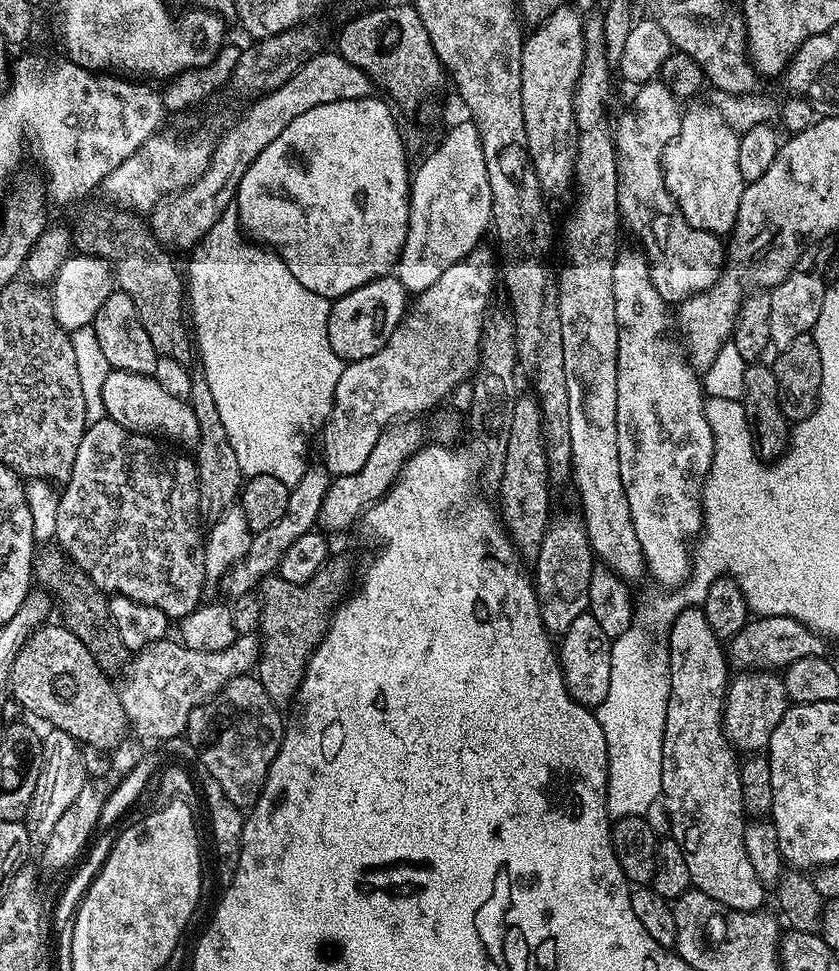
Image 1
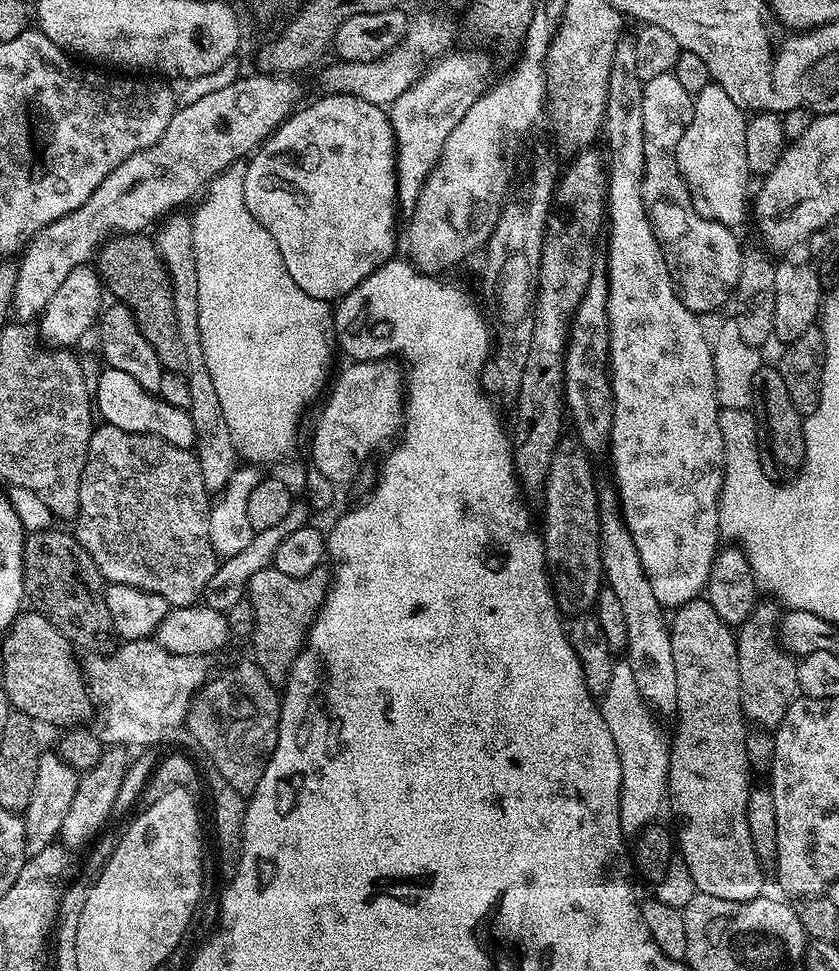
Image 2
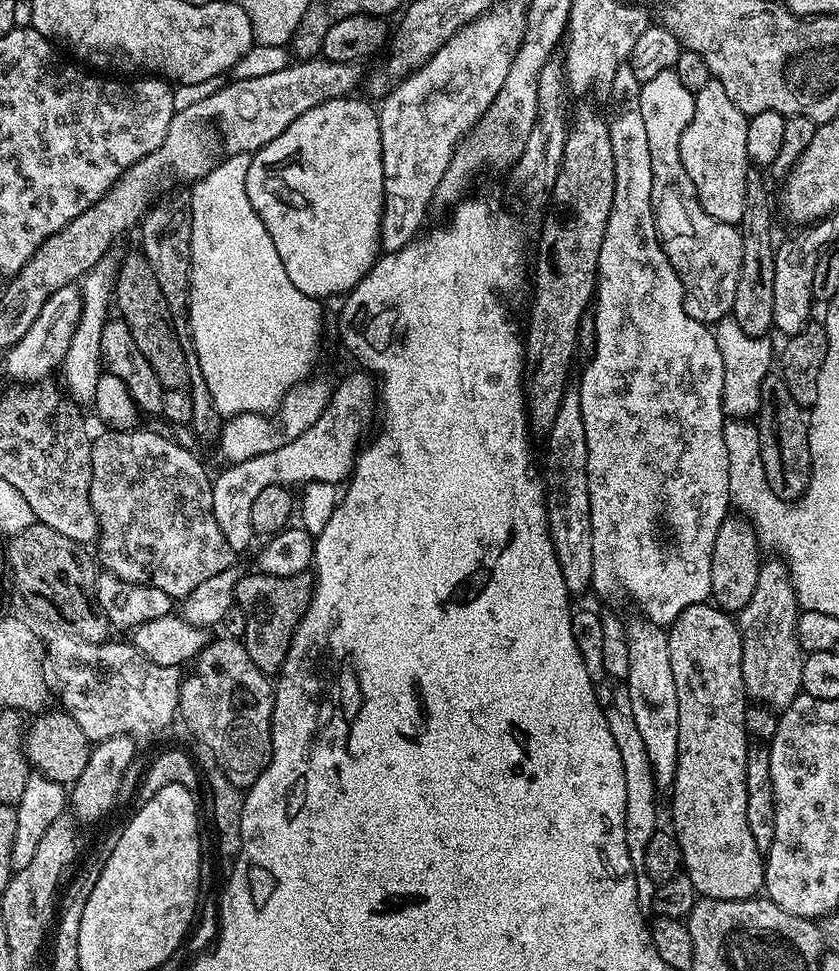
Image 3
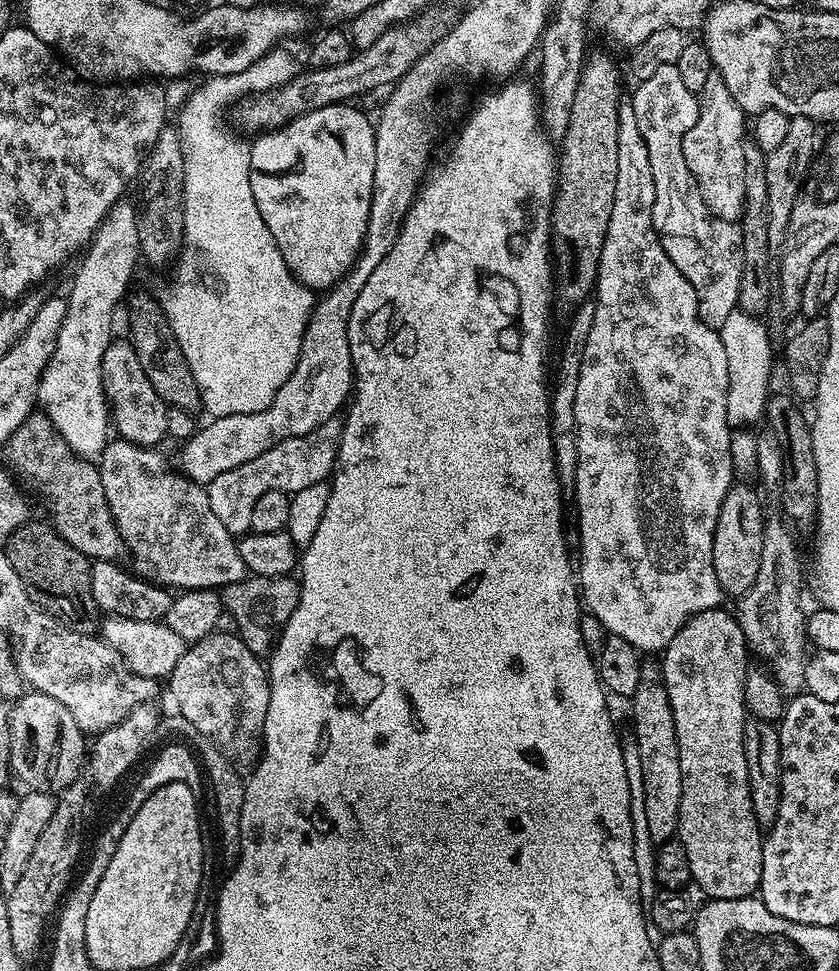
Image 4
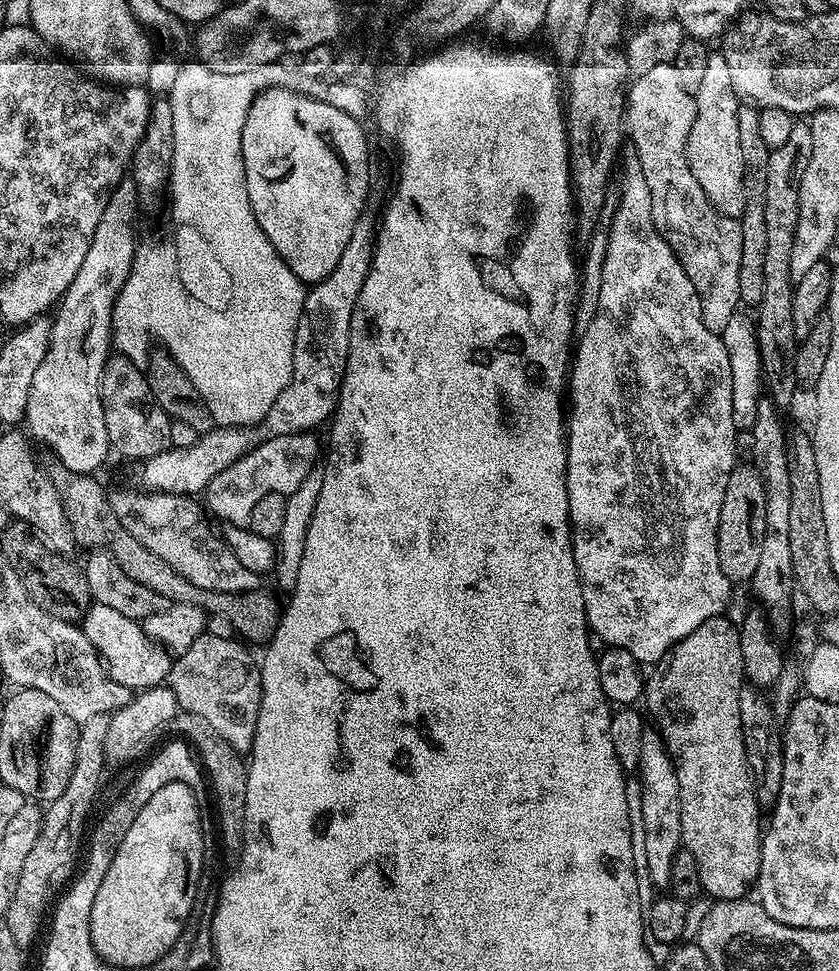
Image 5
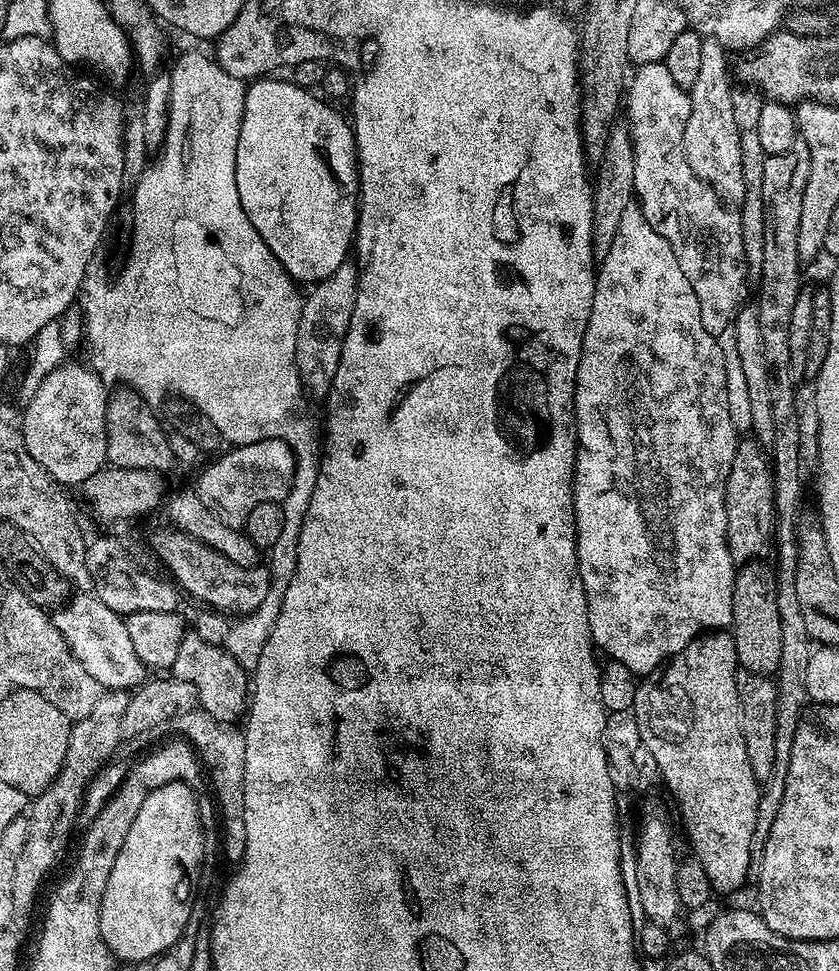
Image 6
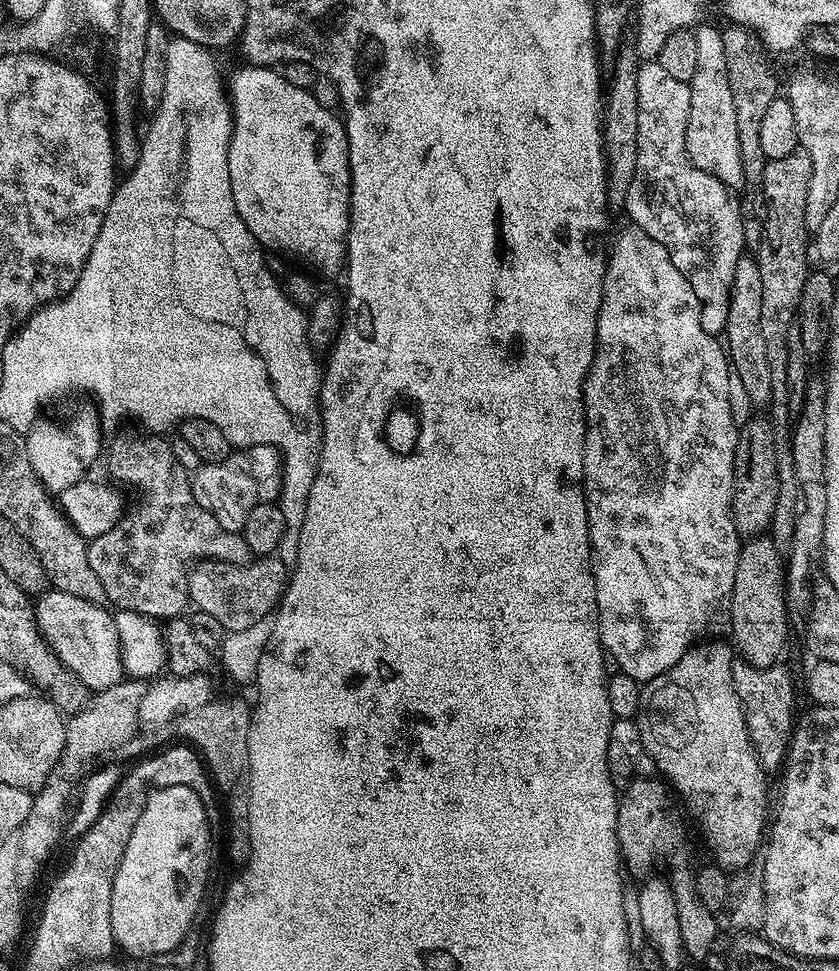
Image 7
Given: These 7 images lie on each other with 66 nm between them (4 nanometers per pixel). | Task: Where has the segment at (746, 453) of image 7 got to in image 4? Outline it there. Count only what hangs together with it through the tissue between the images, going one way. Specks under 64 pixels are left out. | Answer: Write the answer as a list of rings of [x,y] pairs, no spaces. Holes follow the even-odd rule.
[[[733,483],[722,498],[722,510],[718,514],[718,526],[714,530],[714,574],[718,574],[720,589],[729,597],[739,598],[754,586],[758,565],[762,558],[762,534],[766,511],[760,505],[760,496],[748,484]]]

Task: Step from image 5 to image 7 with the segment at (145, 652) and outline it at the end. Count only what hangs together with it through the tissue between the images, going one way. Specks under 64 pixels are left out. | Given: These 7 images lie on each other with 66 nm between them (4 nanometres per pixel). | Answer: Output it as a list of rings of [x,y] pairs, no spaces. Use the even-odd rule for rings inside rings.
[[[55,590],[45,591],[36,601],[34,613],[38,630],[64,667],[72,671],[89,690],[109,688],[121,680],[124,667],[120,664],[118,632],[113,613],[107,607]]]

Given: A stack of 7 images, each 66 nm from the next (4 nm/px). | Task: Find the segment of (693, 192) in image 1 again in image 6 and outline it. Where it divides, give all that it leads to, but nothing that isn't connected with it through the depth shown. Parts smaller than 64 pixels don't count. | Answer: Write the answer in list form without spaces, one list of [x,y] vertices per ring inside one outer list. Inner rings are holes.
[[[716,41],[702,42],[702,63],[698,78],[690,90],[692,113],[686,122],[684,153],[686,162],[702,182],[706,182],[729,206],[744,203],[746,182],[742,182],[742,146],[734,122],[733,81],[728,81],[729,53]]]

